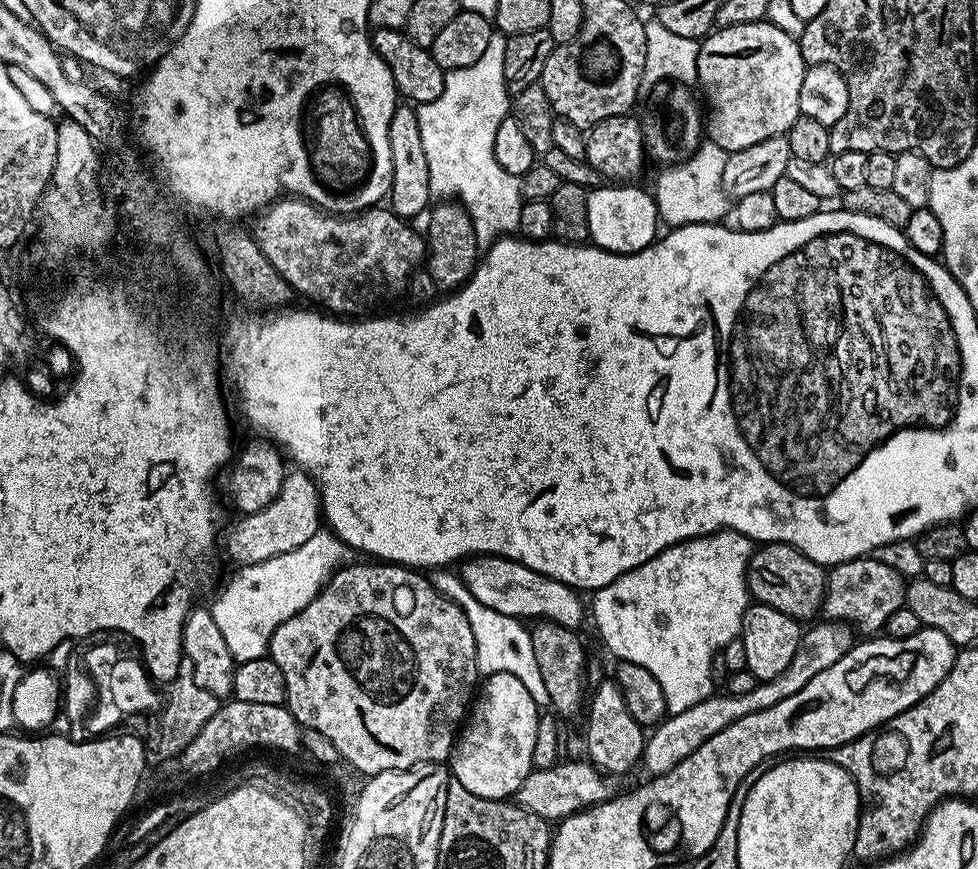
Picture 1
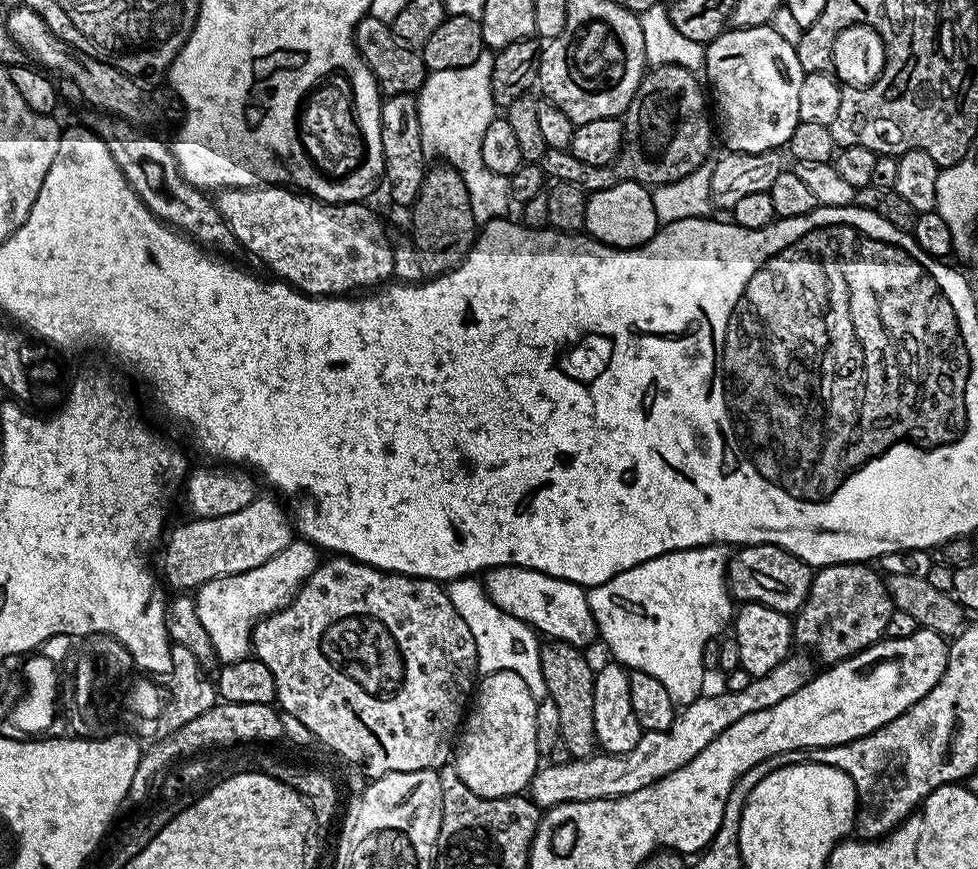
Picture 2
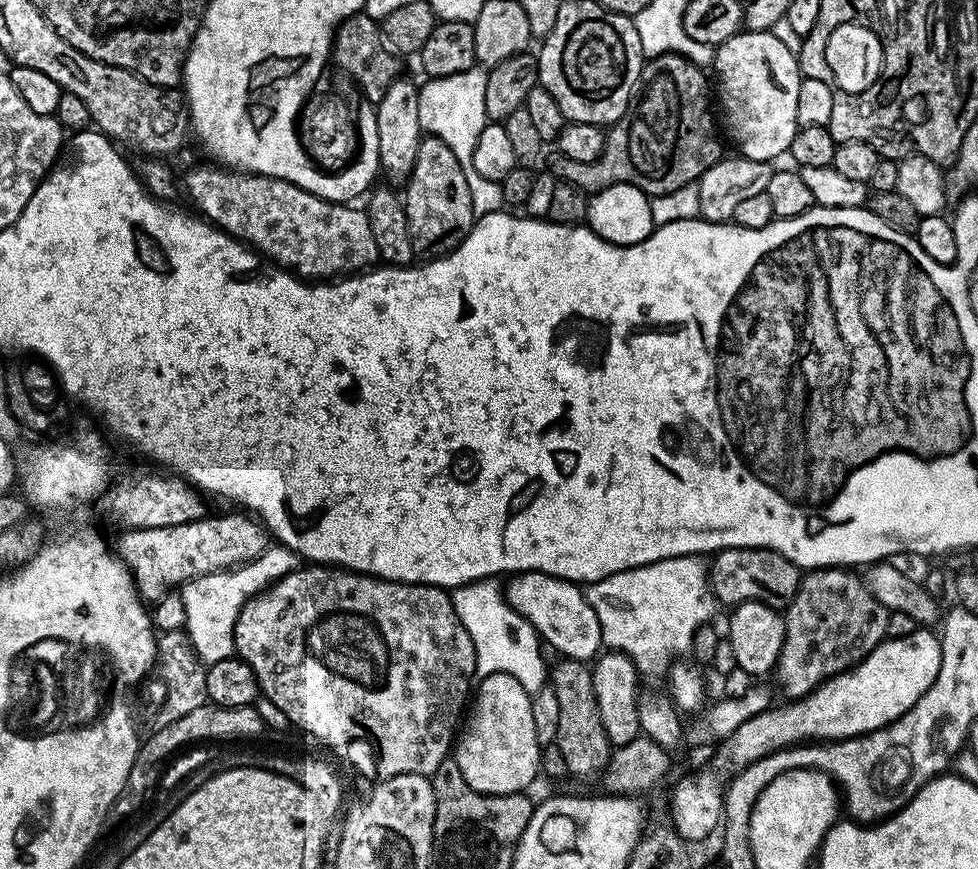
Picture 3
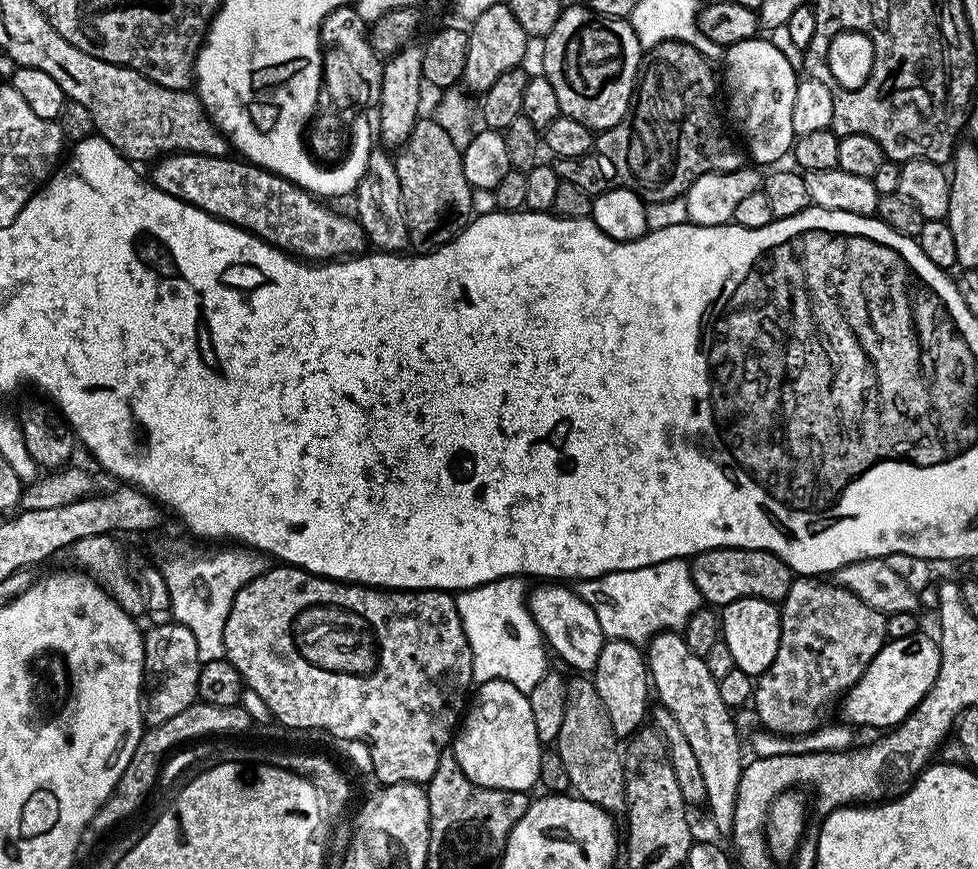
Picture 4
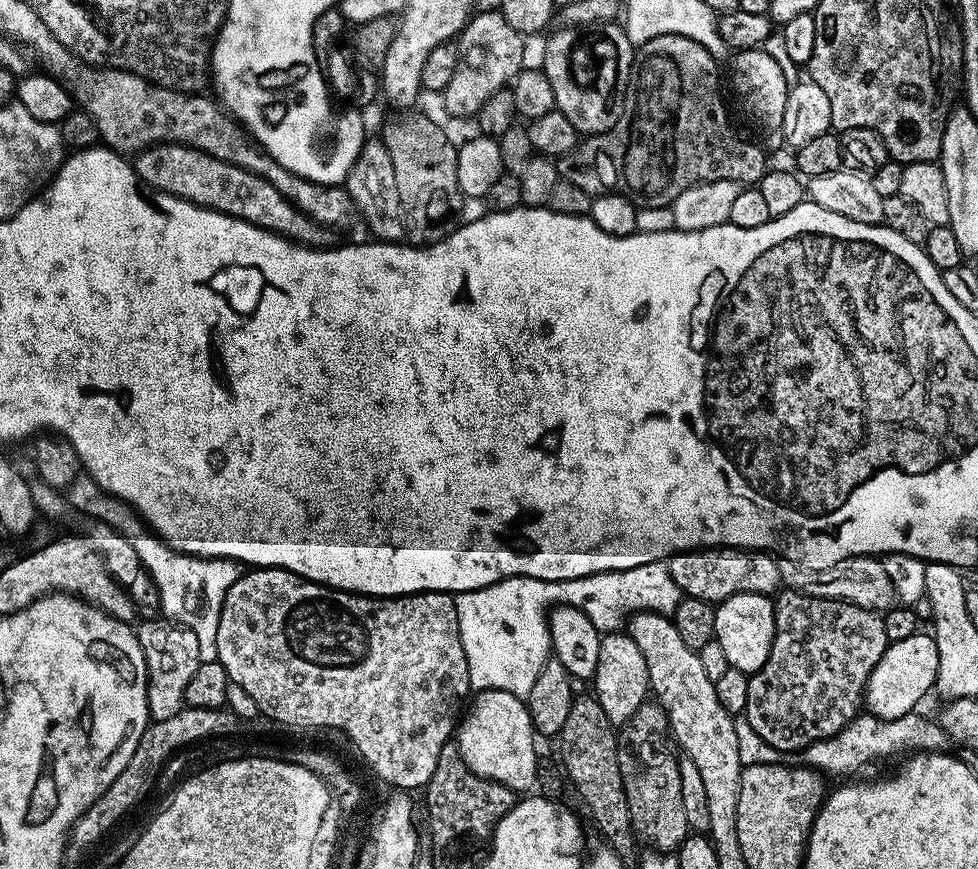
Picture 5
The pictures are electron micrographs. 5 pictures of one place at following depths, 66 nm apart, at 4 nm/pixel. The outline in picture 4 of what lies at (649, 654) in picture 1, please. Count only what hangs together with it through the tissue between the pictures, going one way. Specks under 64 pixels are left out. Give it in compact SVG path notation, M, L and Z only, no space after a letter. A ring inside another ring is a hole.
M683 559L581 580L578 591L594 614L598 614L598 622L607 639L629 640L631 644L638 645L651 640L657 632L683 629L690 617L702 607L700 592L692 581L691 567Z

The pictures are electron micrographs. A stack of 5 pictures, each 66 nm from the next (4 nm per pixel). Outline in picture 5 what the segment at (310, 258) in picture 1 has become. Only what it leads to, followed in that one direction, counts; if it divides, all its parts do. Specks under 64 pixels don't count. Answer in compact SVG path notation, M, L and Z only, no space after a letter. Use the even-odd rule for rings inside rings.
M153 144L151 148L135 153L134 167L141 181L157 192L169 192L171 196L188 200L199 208L212 208L215 212L225 212L227 216L237 216L240 220L250 222L259 228L265 228L267 232L274 232L277 236L284 236L298 244L328 246L333 243L333 233L329 229L320 227L306 213L300 212L295 204L291 204L278 190L274 190L274 186L270 186L266 178L250 170L242 170L242 166L222 162L202 150L194 150L185 144Z

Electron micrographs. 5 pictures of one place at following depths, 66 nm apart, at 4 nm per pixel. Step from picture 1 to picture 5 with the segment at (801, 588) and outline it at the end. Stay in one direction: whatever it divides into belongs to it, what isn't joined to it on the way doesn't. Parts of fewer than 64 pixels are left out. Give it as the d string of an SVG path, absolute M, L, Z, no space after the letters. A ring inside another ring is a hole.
M709 546L699 550L675 552L668 557L666 563L670 578L674 578L685 597L719 602L734 594L762 594L771 597L781 587L780 568L775 559L777 560L775 555L764 550Z

